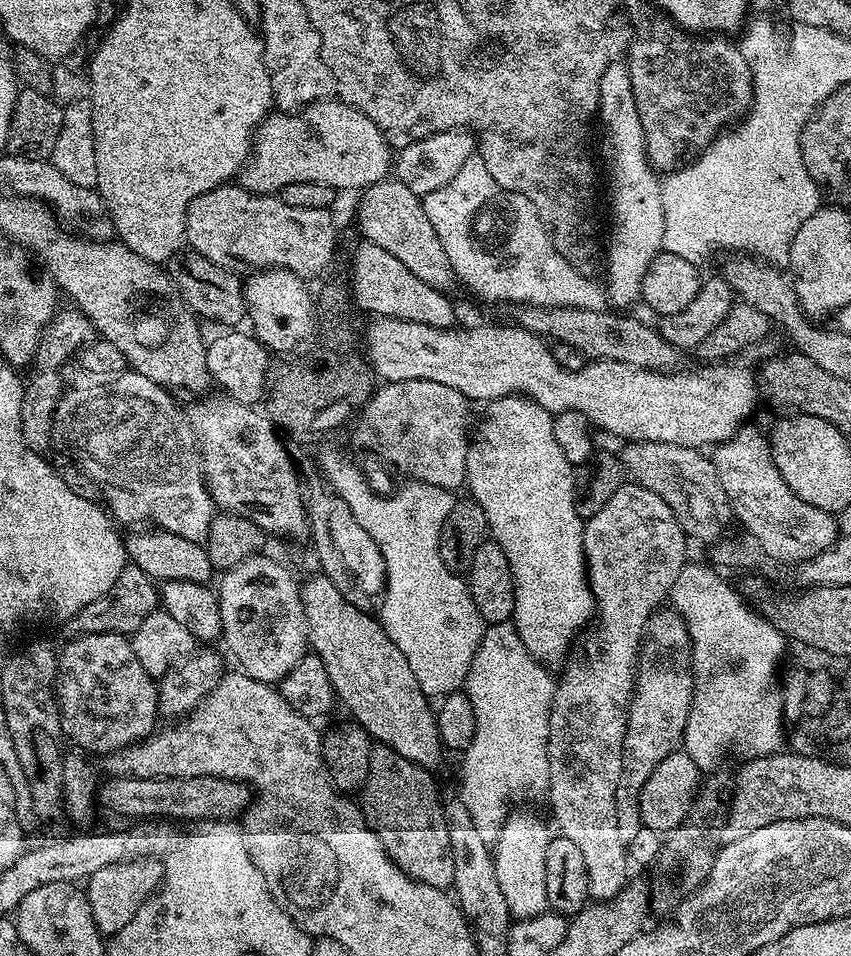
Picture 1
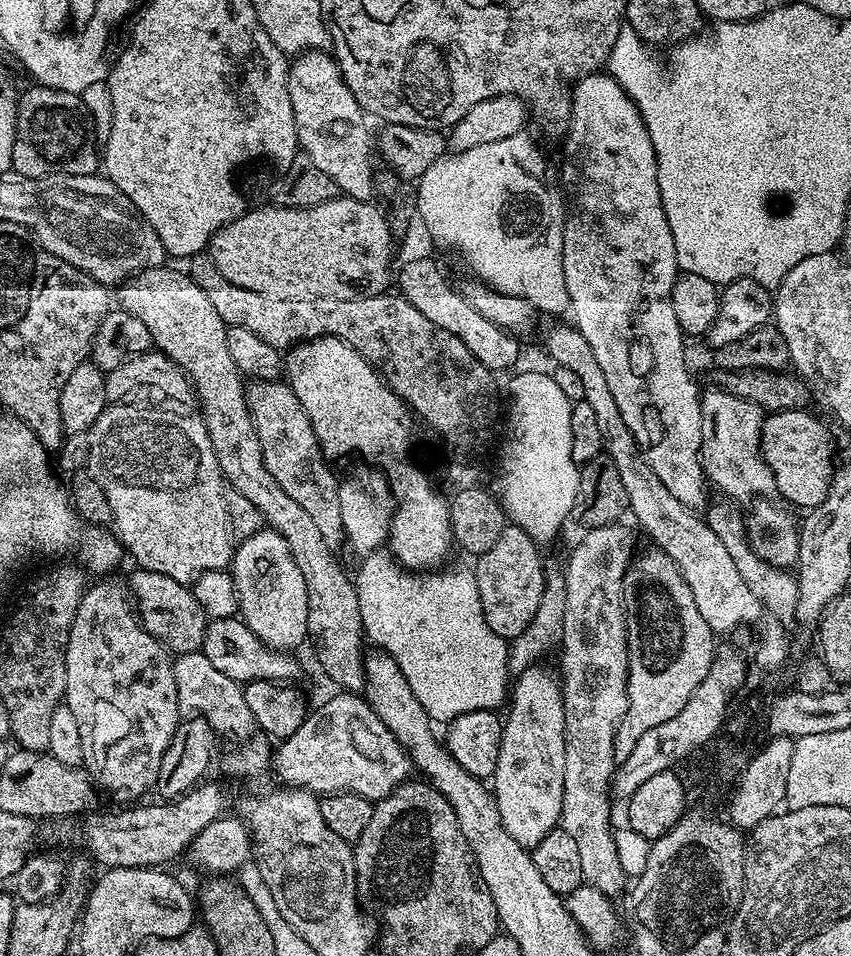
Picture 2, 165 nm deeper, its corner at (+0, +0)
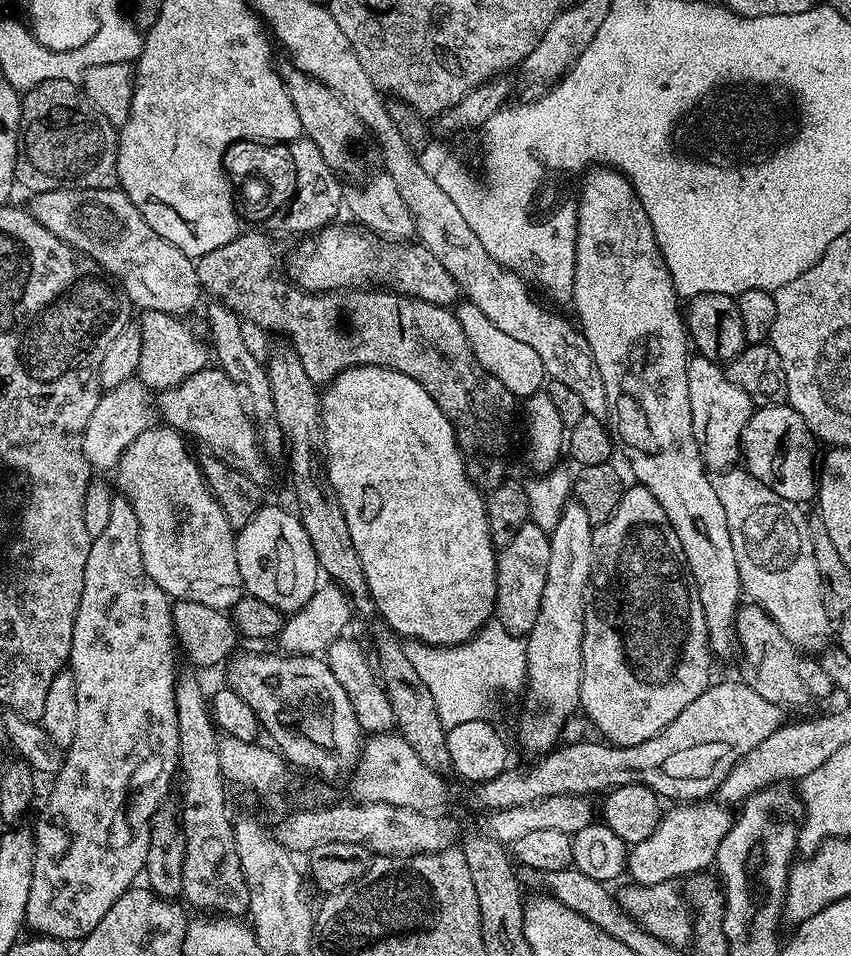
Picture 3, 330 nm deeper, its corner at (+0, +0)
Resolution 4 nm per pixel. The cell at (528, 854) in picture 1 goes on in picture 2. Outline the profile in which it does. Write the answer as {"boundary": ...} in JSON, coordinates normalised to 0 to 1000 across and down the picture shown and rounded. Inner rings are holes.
{"boundary":[[[639,697],[616,700],[605,710],[599,722],[597,750],[591,750],[590,780],[585,780],[585,801],[576,813],[576,823],[585,839],[585,851],[590,851],[590,864],[599,868],[599,877],[622,889],[632,885],[642,872],[656,865],[660,851],[660,831],[665,814],[665,747],[658,721],[658,708]]]}

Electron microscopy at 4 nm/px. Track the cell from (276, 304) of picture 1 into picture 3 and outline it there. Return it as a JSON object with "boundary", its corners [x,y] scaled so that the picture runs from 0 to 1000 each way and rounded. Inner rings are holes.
{"boundary":[[[431,381],[407,386],[380,407],[376,415],[376,440],[381,451],[381,486],[388,496],[388,508],[392,508],[397,525],[402,525],[402,538],[407,538],[407,550],[411,550],[411,563],[416,563],[416,575],[421,575],[421,584],[430,600],[432,622],[442,630],[445,647],[472,667],[496,674],[510,674],[515,678],[529,678],[532,674],[545,674],[553,669],[579,647],[583,639],[585,573],[578,568],[570,520],[564,512],[556,508],[555,499],[550,497],[550,486],[536,464],[536,451],[529,437],[524,437],[524,433],[515,429],[515,421],[510,421],[510,416],[505,416],[505,412],[501,412],[501,408],[496,408],[496,404],[486,400],[486,395],[462,385]]]}

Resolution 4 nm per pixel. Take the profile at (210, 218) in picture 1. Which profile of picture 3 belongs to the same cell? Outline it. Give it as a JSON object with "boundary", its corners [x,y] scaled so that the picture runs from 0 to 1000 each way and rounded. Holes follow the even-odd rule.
{"boundary":[[[391,232],[376,240],[370,244],[368,251],[371,252],[368,255],[357,255],[349,262],[348,277],[344,278],[342,288],[353,301],[368,305],[397,305],[436,298],[436,293],[448,293],[452,302],[464,303],[477,310],[489,310],[494,314],[503,314],[506,318],[531,320],[542,313],[541,300],[529,289],[524,278],[519,278],[519,274],[515,274],[515,270],[510,270],[510,266],[505,266],[505,262],[501,262],[497,256],[486,253],[462,253],[443,247],[441,243],[434,243],[427,236],[400,233]]]}

